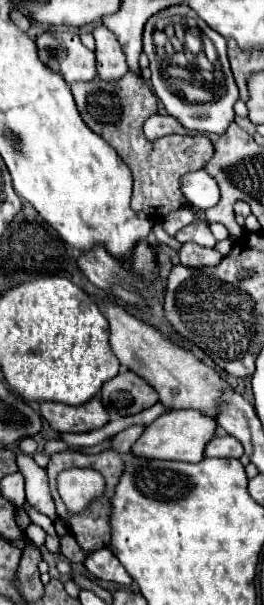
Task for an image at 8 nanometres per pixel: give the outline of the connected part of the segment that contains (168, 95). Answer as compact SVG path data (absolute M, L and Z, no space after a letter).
M153 17L153 19L149 19L149 23L145 25L145 33L143 33L143 51L147 53L147 57L149 57L149 61L151 61L149 69L151 69L151 73L153 73L153 75L151 75L151 83L153 83L155 95L157 95L157 97L159 97L159 101L165 105L167 113L169 113L169 115L173 115L175 119L179 119L179 123L181 123L183 127L191 129L191 131L199 131L199 133L223 133L223 131L225 131L225 129L233 123L233 119L235 119L233 105L235 105L235 101L239 99L239 91L237 91L237 85L235 85L233 75L231 75L231 69L229 69L227 51L225 51L225 39L223 39L219 33L215 33L211 27L207 27L205 23L201 23L201 21L199 21L199 25L201 25L201 31L203 31L203 33L207 33L207 37L213 41L213 45L215 45L215 49L217 49L217 53L219 53L221 71L223 71L223 75L225 75L225 91L221 93L221 97L217 97L217 99L213 99L213 101L209 101L209 103L189 103L183 95L177 95L177 93L171 93L171 91L169 91L167 81L165 81L165 79L163 79L163 75L161 75L159 61L157 61L157 55L155 55L155 45L153 45L155 17Z

